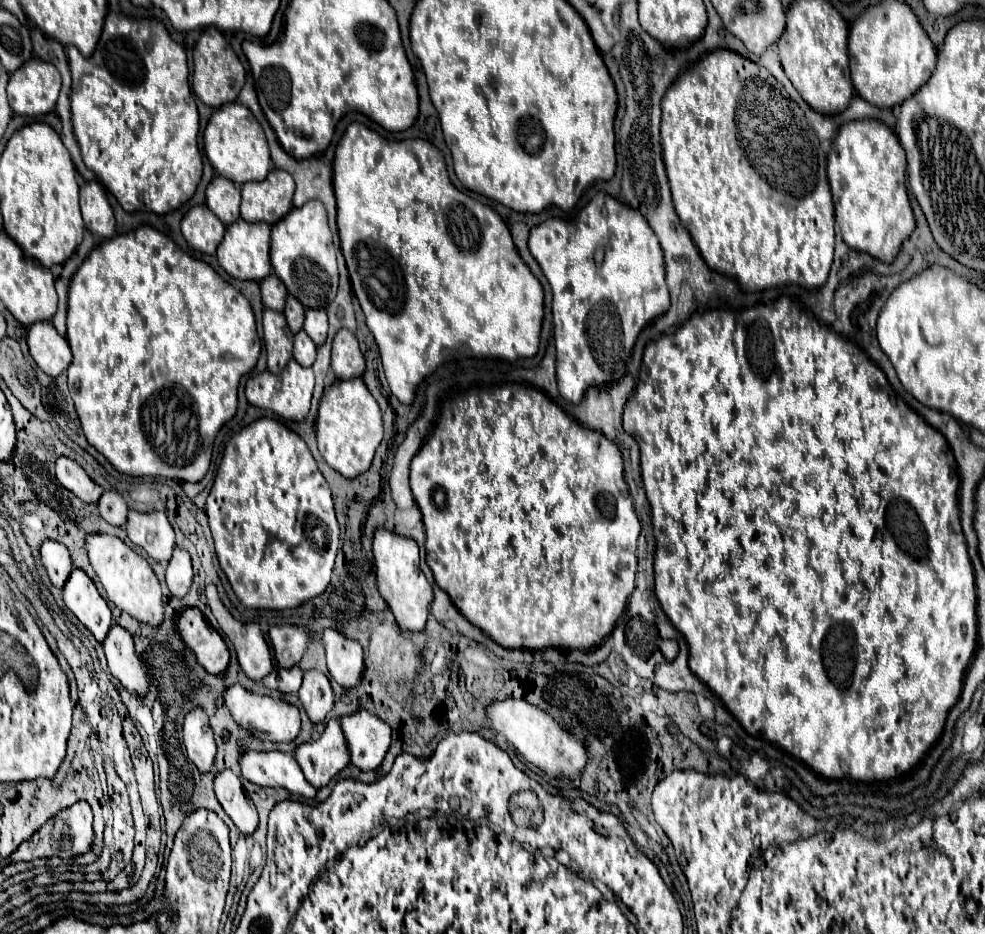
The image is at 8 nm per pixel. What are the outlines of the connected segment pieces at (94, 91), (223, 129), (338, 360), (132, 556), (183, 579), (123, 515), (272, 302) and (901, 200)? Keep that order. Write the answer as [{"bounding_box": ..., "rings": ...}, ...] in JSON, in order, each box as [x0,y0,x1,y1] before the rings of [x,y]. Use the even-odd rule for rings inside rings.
[{"bounding_box":[67,13,201,215],"rings":[[[109,13],[95,53],[83,57],[73,45],[69,45],[67,57],[73,75],[71,121],[85,165],[129,213],[153,211],[163,215],[189,201],[201,181],[201,153],[197,143],[199,115],[189,89],[185,51],[171,39],[163,21]]]},{"bounding_box":[203,103,271,183],"rings":[[[227,103],[219,107],[213,117],[207,123],[207,129],[203,133],[203,149],[207,159],[211,161],[213,169],[217,175],[223,175],[231,179],[233,183],[247,183],[247,181],[259,181],[265,179],[269,169],[271,169],[271,159],[269,159],[269,147],[265,133],[253,113],[241,105],[241,103]]]},{"bounding_box":[331,329,365,379],"rings":[[[339,329],[333,339],[331,369],[335,371],[337,379],[361,377],[365,371],[365,359],[359,349],[359,343],[355,335],[347,329]]]},{"bounding_box":[85,533,163,625],"rings":[[[91,533],[85,537],[85,549],[89,555],[89,561],[109,597],[119,609],[135,617],[137,621],[159,625],[163,621],[163,599],[161,599],[161,587],[159,581],[149,567],[149,563],[135,553],[131,547],[127,547],[119,537],[105,535],[105,533]]]},{"bounding_box":[165,547,193,597],"rings":[[[175,547],[173,557],[171,557],[167,571],[165,571],[165,579],[167,579],[169,591],[175,597],[187,595],[187,591],[191,587],[191,579],[193,579],[193,567],[191,567],[191,557],[185,549]]]},{"bounding_box":[97,491,129,525],"rings":[[[115,491],[103,493],[99,503],[97,503],[97,507],[99,507],[99,515],[107,523],[111,523],[111,525],[125,525],[129,507],[127,507],[125,499],[119,493],[115,493]]]},{"bounding_box":[259,275,287,311],"rings":[[[269,275],[259,285],[261,285],[261,295],[263,295],[263,305],[275,311],[283,311],[287,289],[283,287],[281,279],[277,275]]]},{"bounding_box":[827,119,915,261],"rings":[[[877,119],[843,123],[831,145],[831,153],[827,159],[827,177],[835,203],[835,223],[841,229],[843,241],[855,251],[871,253],[881,261],[893,261],[901,249],[903,239],[907,239],[915,229],[915,217],[905,187],[905,151],[897,135]]]}]

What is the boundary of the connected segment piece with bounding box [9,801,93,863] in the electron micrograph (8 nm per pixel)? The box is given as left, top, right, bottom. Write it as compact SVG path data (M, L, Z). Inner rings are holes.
M77 801L75 805L59 811L55 817L51 817L39 831L35 831L27 841L23 841L17 851L13 851L9 855L9 863L13 863L15 859L23 859L23 861L33 861L37 857L63 857L63 859L71 859L79 853L87 853L91 843L93 843L93 813L87 801Z

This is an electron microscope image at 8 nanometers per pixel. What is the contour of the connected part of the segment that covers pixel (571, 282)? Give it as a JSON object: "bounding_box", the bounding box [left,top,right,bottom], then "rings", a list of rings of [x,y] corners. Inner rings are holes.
{"bounding_box":[529,191,669,403],"rings":[[[601,191],[574,219],[565,221],[553,217],[533,227],[529,253],[543,269],[553,291],[553,337],[557,347],[559,391],[571,403],[579,403],[587,387],[617,383],[625,375],[625,363],[631,357],[637,335],[647,323],[669,309],[663,251],[639,211]],[[597,251],[603,253],[599,259]]]}

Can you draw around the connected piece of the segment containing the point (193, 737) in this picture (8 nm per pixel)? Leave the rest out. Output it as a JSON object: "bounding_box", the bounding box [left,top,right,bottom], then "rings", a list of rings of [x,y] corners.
{"bounding_box":[183,707,217,773],"rings":[[[195,707],[187,713],[183,723],[183,743],[187,749],[189,761],[195,763],[201,773],[211,771],[217,747],[215,747],[213,729],[209,725],[209,717],[205,709]]]}

